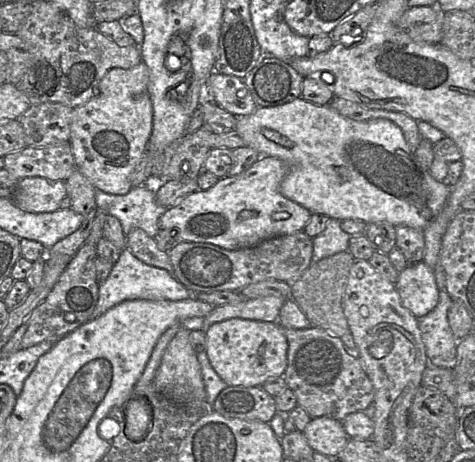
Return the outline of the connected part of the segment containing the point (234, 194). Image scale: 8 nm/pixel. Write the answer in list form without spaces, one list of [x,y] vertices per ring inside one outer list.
[[[276,157],[257,160],[246,171],[219,178],[217,183],[206,190],[196,190],[168,207],[159,218],[159,228],[175,228],[180,241],[211,243],[228,250],[248,248],[260,242],[302,231],[309,222],[312,213],[298,203],[284,197],[280,185],[289,173],[289,165]]]

